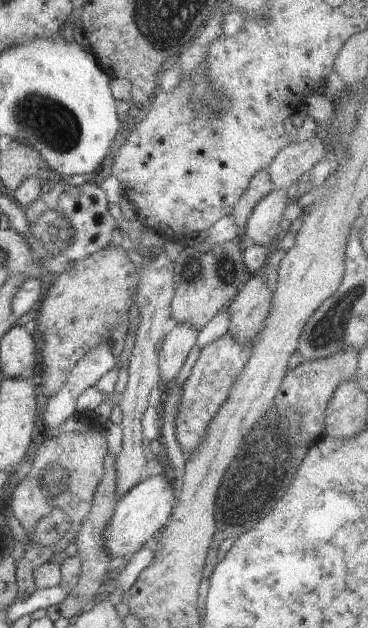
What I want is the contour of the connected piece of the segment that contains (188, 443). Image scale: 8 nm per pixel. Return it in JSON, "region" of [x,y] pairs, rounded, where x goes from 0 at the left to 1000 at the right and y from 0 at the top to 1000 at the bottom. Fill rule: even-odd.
{"region":[[[614,529],[546,554],[514,600],[500,611],[492,610],[497,629],[476,666],[478,697],[500,726],[516,729],[522,720],[549,707],[549,697],[560,694],[560,682],[571,682],[571,672],[582,669],[592,653],[614,643],[625,621],[636,618],[636,608],[668,586],[668,576],[685,567],[693,545],[696,541],[685,541],[679,548],[647,548],[647,541]]]}

